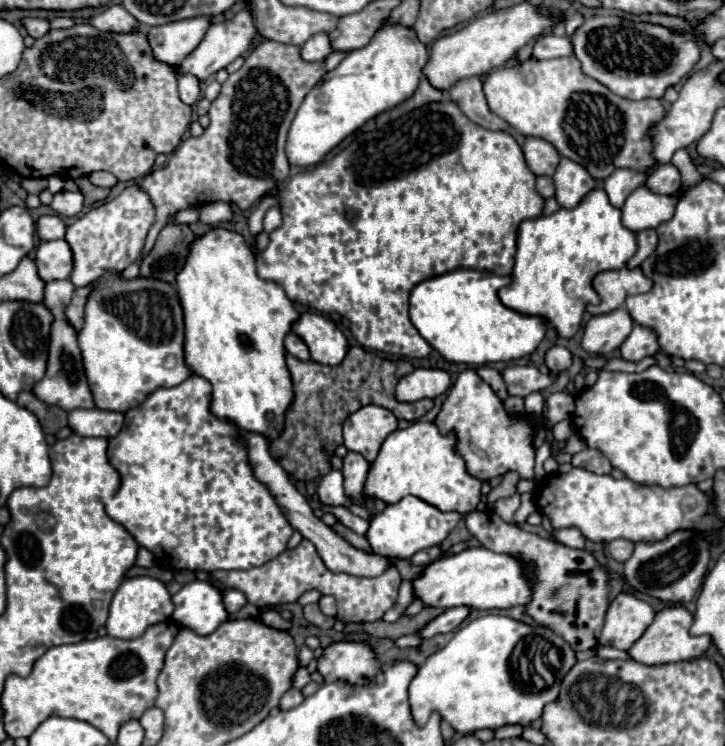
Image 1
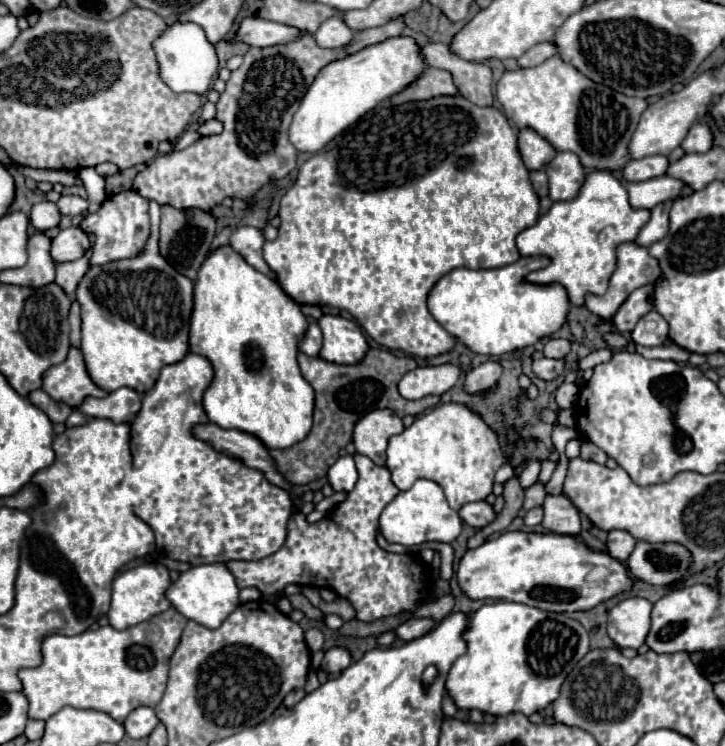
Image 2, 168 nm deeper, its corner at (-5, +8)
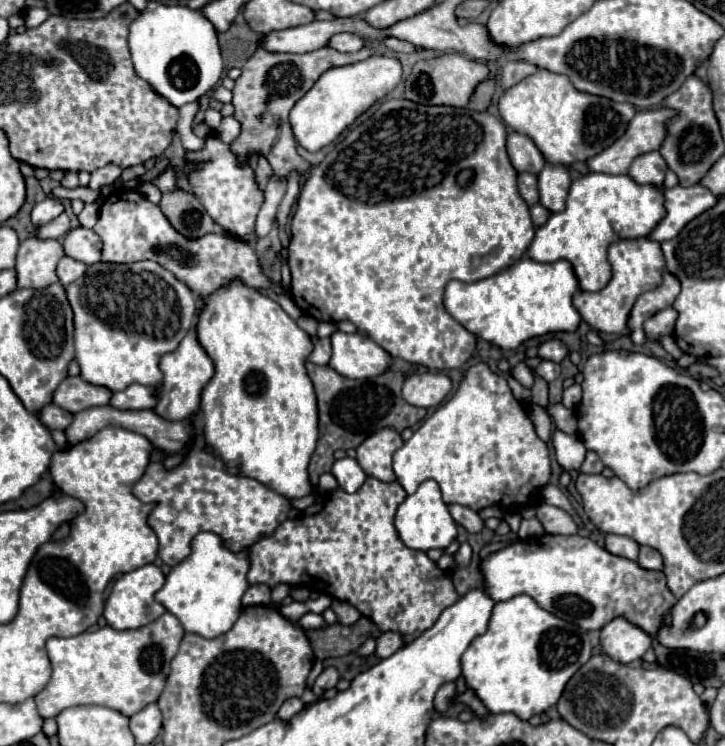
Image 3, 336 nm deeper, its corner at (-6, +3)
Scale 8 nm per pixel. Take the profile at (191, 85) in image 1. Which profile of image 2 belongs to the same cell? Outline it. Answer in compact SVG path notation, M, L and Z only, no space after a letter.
M169 20L165 30L153 40L153 52L159 60L159 76L173 92L179 92L179 94L181 92L205 94L219 72L219 58L217 58L215 46L207 40L199 24Z

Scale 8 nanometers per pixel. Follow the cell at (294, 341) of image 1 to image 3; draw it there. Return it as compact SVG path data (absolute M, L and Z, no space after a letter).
M326 337L326 339L318 339L316 343L314 343L314 351L310 353L310 361L314 363L314 365L326 365L328 361L330 361L330 339Z

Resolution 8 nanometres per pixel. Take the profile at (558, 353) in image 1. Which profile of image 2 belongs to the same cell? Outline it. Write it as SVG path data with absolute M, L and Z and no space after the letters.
M551 338L547 344L545 344L545 348L543 348L543 354L547 356L547 358L565 358L567 354L569 354L569 350L571 350L571 342L569 340L563 340L563 338Z

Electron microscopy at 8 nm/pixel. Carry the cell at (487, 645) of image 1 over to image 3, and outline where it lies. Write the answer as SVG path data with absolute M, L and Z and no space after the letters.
M518 595L494 605L486 633L476 637L462 657L462 677L466 681L466 687L476 693L476 697L486 705L490 713L514 713L520 719L528 721L532 715L540 715L558 703L568 679L590 657L592 643L588 631L540 609L532 597Z

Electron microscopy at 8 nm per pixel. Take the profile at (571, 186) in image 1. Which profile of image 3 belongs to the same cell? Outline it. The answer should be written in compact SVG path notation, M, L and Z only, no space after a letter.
M546 163L546 167L538 175L540 205L544 205L552 213L564 209L570 185L572 185L572 177L568 167Z

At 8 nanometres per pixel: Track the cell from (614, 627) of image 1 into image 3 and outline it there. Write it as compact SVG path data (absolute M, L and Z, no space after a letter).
M616 617L602 627L600 645L602 651L614 661L630 663L646 653L646 649L652 645L652 637L626 617Z

